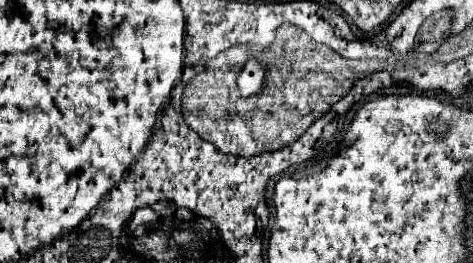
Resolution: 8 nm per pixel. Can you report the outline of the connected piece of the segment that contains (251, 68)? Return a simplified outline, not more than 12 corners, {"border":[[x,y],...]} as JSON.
{"border":[[254,58],[238,76],[242,96],[262,88],[266,66]]}

